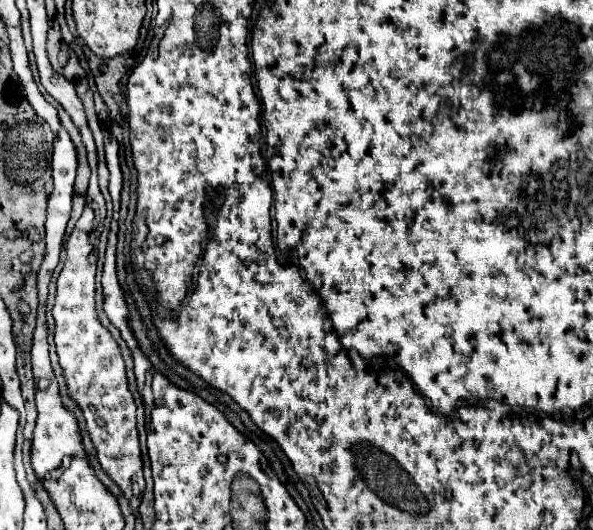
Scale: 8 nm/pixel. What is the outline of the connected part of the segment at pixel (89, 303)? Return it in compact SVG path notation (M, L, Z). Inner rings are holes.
M82 215L76 221L76 227L66 241L64 269L60 271L58 277L58 293L52 309L56 321L54 341L60 365L68 381L68 389L82 409L92 443L98 449L100 465L120 485L130 503L138 505L144 491L144 477L142 477L142 455L136 433L136 405L126 385L124 361L118 343L100 325L96 317L94 265L88 261L92 251L88 241L90 227L92 227L90 215Z

